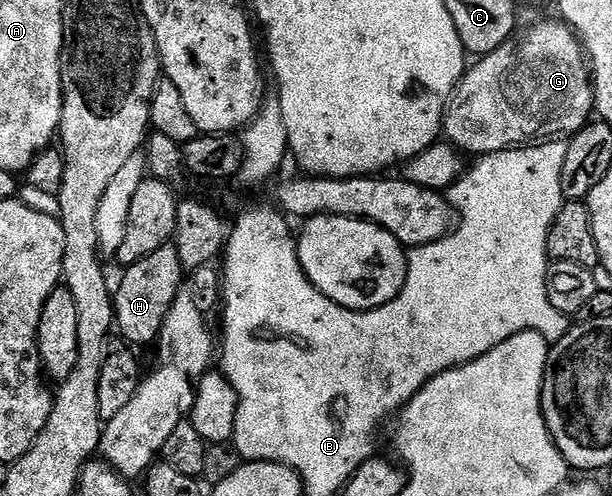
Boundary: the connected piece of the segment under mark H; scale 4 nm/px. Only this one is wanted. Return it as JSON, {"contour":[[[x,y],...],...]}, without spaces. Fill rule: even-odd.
{"contour":[[[174,243],[161,246],[141,262],[126,265],[123,281],[114,289],[115,328],[118,335],[136,349],[154,345],[165,326],[165,318],[177,298],[185,279],[185,269]]]}

